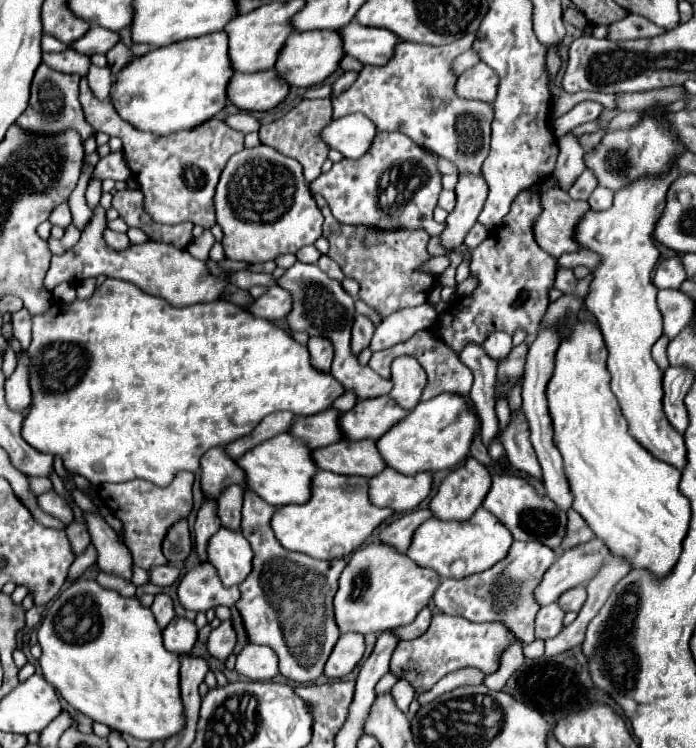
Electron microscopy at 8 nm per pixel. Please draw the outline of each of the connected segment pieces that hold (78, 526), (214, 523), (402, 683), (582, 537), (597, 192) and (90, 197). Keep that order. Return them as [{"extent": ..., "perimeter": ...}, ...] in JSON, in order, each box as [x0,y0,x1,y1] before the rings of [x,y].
[{"extent":[65,520,91,556],"perimeter":[[[73,520],[67,528],[65,528],[67,536],[69,536],[69,542],[73,546],[73,552],[79,556],[85,552],[85,548],[91,544],[91,538],[89,538],[89,532],[87,532],[87,524],[83,522],[77,522]]]},{"extent":[195,496,221,562],"perimeter":[[[203,496],[201,500],[201,506],[199,506],[199,512],[197,512],[197,520],[195,520],[195,550],[201,558],[201,562],[207,562],[207,556],[205,556],[205,548],[207,548],[207,542],[209,538],[221,528],[221,520],[219,520],[219,514],[217,514],[217,500],[213,500],[211,496]]]},{"extent":[391,680,417,714],"perimeter":[[[399,680],[399,682],[393,686],[391,694],[393,694],[393,698],[395,698],[397,706],[399,706],[405,714],[409,712],[409,704],[411,704],[411,702],[413,702],[413,698],[417,696],[415,688],[413,688],[413,686],[409,686],[409,684],[407,684],[407,680]]]},{"extent":[561,508,595,550],"perimeter":[[[573,508],[567,510],[569,514],[569,524],[567,524],[567,536],[565,536],[565,544],[561,550],[567,550],[567,548],[573,548],[577,544],[585,544],[589,542],[595,534],[593,530],[589,528],[589,524],[581,518],[579,512],[575,512]]]},{"extent":[589,188,613,210],"perimeter":[[[595,188],[589,198],[591,210],[607,210],[611,202],[613,202],[613,192],[609,192],[607,188]]]},{"extent":[85,178,103,210],"perimeter":[[[91,178],[91,180],[89,180],[87,194],[85,194],[85,196],[87,196],[87,204],[89,204],[89,208],[91,208],[91,210],[99,204],[101,194],[103,194],[103,190],[101,190],[101,180],[99,180],[99,178]]]}]

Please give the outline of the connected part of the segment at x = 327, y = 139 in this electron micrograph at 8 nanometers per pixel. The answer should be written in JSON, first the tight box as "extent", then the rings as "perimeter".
{"extent":[319,114,377,158],"perimeter":[[[349,114],[339,120],[331,120],[319,132],[319,138],[345,158],[361,158],[369,150],[375,134],[377,128],[373,128],[373,122],[367,116]]]}

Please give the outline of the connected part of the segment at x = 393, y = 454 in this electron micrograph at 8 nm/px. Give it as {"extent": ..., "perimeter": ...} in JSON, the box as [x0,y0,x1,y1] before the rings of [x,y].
{"extent":[377,392,481,476],"perimeter":[[[443,392],[433,400],[419,402],[415,410],[411,410],[409,416],[401,420],[401,424],[395,424],[385,436],[381,436],[381,440],[377,440],[377,448],[387,466],[403,474],[413,476],[427,470],[437,472],[461,464],[469,456],[469,448],[479,430],[481,424],[465,398],[459,394]]]}

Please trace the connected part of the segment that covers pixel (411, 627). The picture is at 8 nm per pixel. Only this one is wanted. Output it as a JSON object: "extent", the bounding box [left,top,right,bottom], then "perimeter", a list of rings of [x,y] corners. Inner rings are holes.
{"extent":[395,608,433,640],"perimeter":[[[423,608],[411,624],[407,624],[407,626],[403,626],[403,628],[397,628],[395,632],[397,632],[397,636],[401,636],[401,640],[419,638],[421,634],[427,632],[427,628],[429,628],[429,624],[431,624],[431,618],[433,618],[431,610],[429,610],[429,608]]]}

